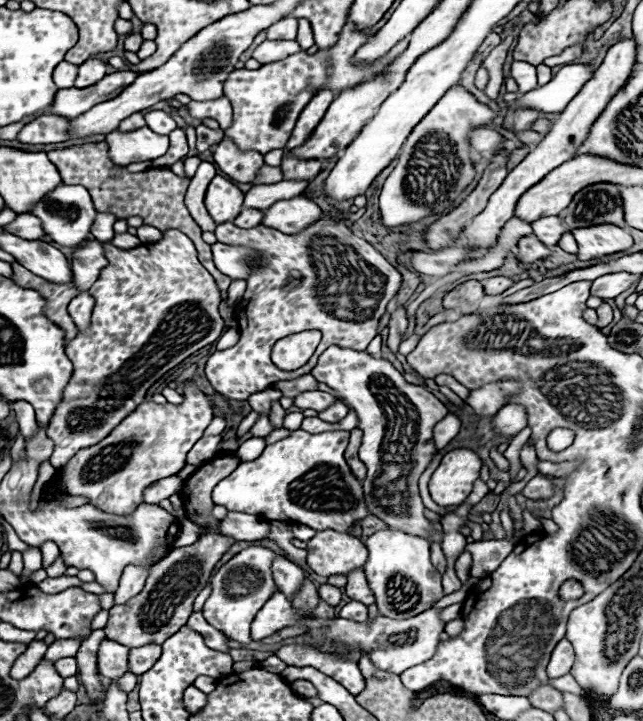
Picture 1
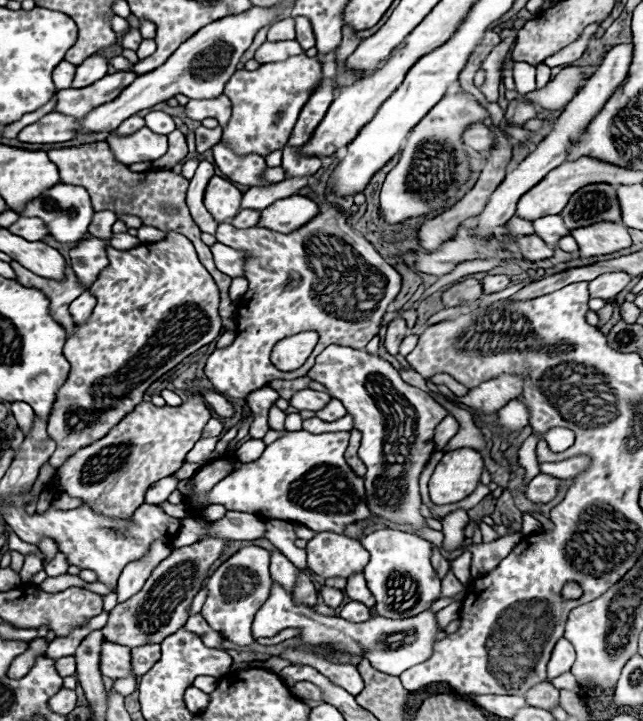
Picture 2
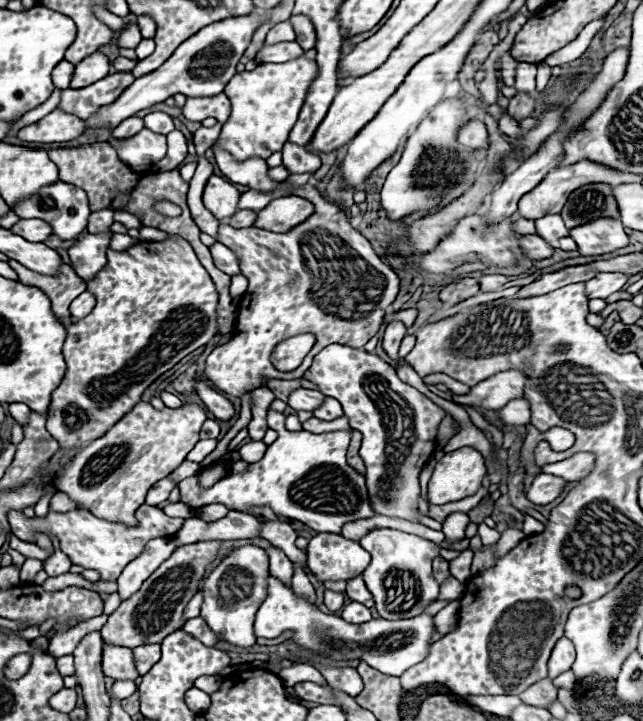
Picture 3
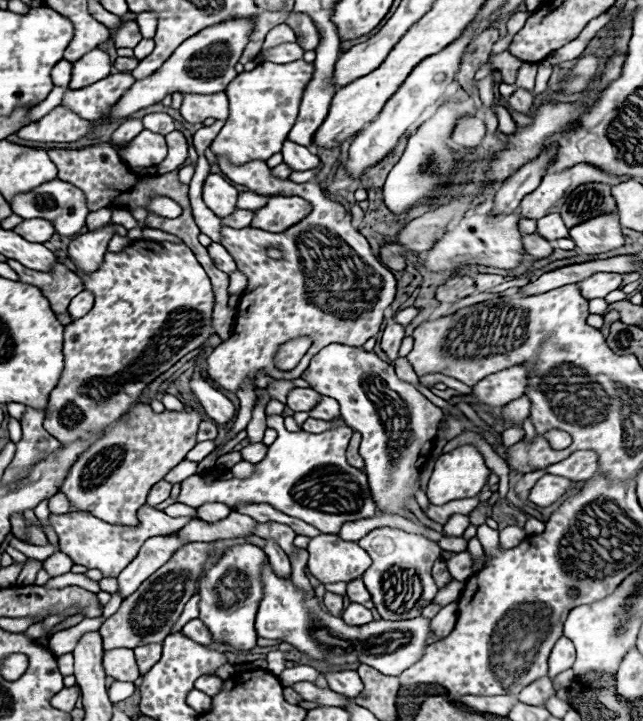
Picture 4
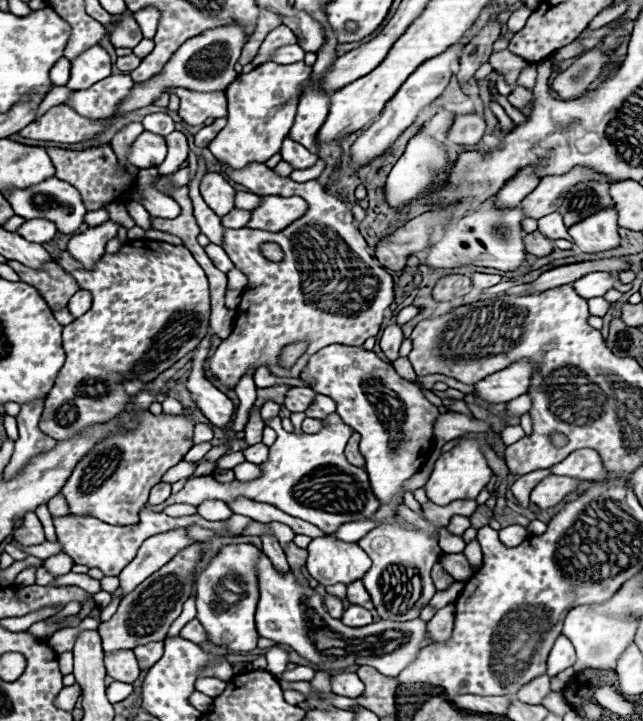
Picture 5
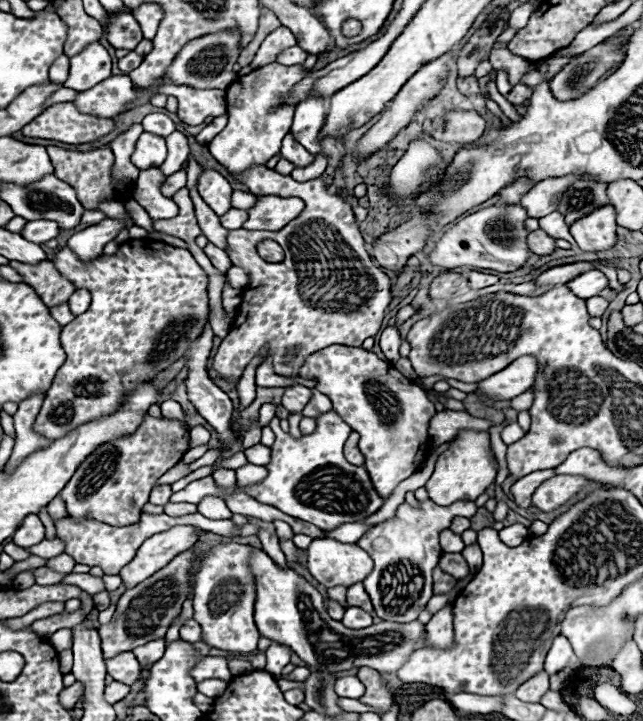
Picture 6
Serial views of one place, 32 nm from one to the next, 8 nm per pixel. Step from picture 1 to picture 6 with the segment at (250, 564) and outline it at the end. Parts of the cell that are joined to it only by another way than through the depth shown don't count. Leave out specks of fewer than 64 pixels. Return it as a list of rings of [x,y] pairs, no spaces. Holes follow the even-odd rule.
[[[218,544],[214,546],[194,574],[194,620],[202,626],[202,642],[210,648],[228,652],[254,652],[258,644],[258,628],[254,624],[254,578],[248,572],[246,544]]]

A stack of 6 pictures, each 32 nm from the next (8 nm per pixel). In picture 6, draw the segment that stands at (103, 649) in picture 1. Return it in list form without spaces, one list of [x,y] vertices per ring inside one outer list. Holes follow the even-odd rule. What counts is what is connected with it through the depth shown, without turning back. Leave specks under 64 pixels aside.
[[[124,652],[124,654],[118,654],[114,658],[110,658],[106,662],[108,666],[108,674],[118,680],[118,682],[124,682],[128,686],[132,686],[134,682],[140,680],[142,676],[142,666],[138,664],[138,660],[134,658],[132,652]]]

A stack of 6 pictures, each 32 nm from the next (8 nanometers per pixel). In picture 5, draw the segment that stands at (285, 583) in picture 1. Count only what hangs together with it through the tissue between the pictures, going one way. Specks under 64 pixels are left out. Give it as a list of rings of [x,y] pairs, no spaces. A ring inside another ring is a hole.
[[[262,534],[260,538],[262,538],[262,544],[264,544],[264,546],[262,546],[262,552],[274,562],[274,568],[280,570],[280,572],[288,572],[290,566],[288,566],[288,562],[286,562],[284,550],[282,550],[282,546],[278,544],[278,540],[276,540],[272,534]]]

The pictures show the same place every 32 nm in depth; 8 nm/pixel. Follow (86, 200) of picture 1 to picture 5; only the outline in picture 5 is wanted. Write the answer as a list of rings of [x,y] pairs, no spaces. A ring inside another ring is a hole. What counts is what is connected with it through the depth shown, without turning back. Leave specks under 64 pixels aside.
[[[46,178],[46,182],[38,182],[38,186],[28,186],[26,190],[10,190],[8,194],[4,194],[4,198],[10,202],[16,216],[22,216],[24,220],[46,218],[50,222],[56,222],[58,230],[64,234],[76,232],[86,214],[86,208],[80,200],[78,190],[58,178]]]

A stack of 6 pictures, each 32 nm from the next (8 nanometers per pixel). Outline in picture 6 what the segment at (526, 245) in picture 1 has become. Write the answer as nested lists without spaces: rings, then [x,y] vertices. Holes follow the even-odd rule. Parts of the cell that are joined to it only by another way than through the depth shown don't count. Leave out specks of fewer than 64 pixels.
[[[534,230],[528,234],[528,246],[530,246],[530,252],[538,256],[546,256],[556,250],[556,240],[548,238],[544,230]]]

